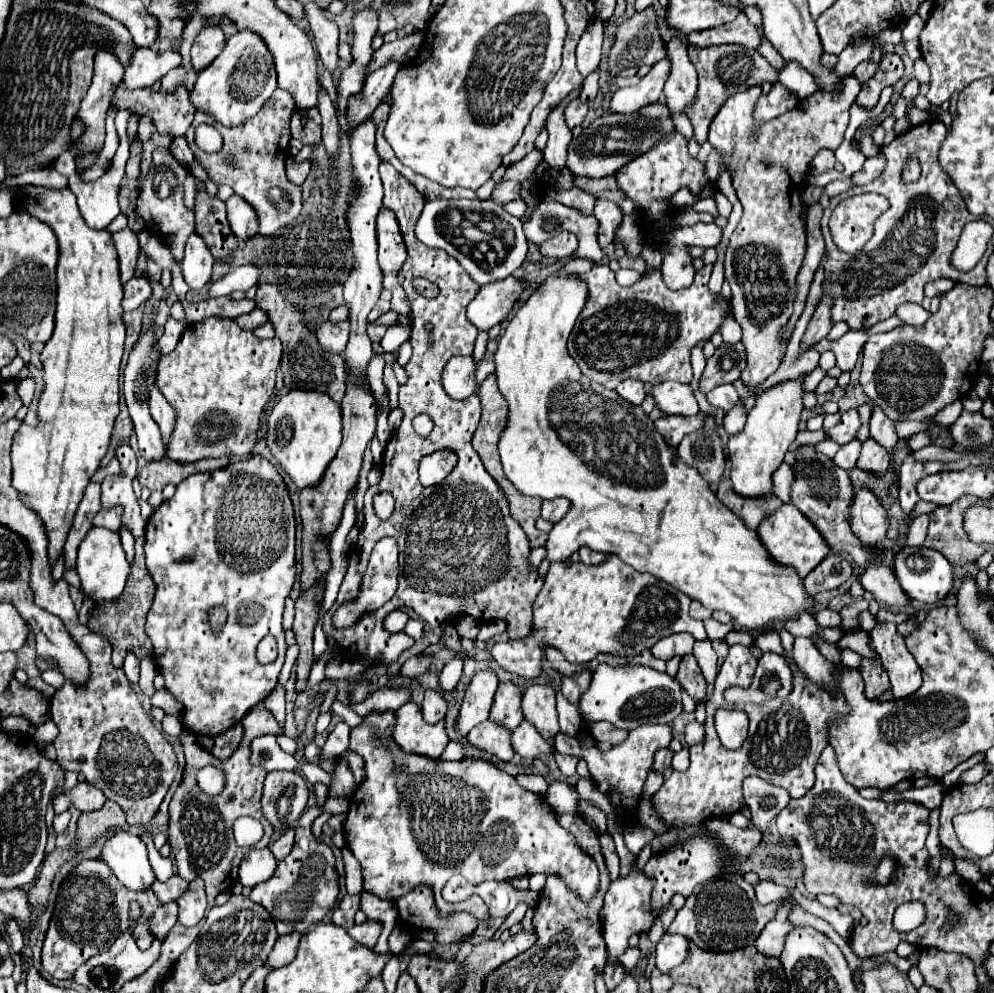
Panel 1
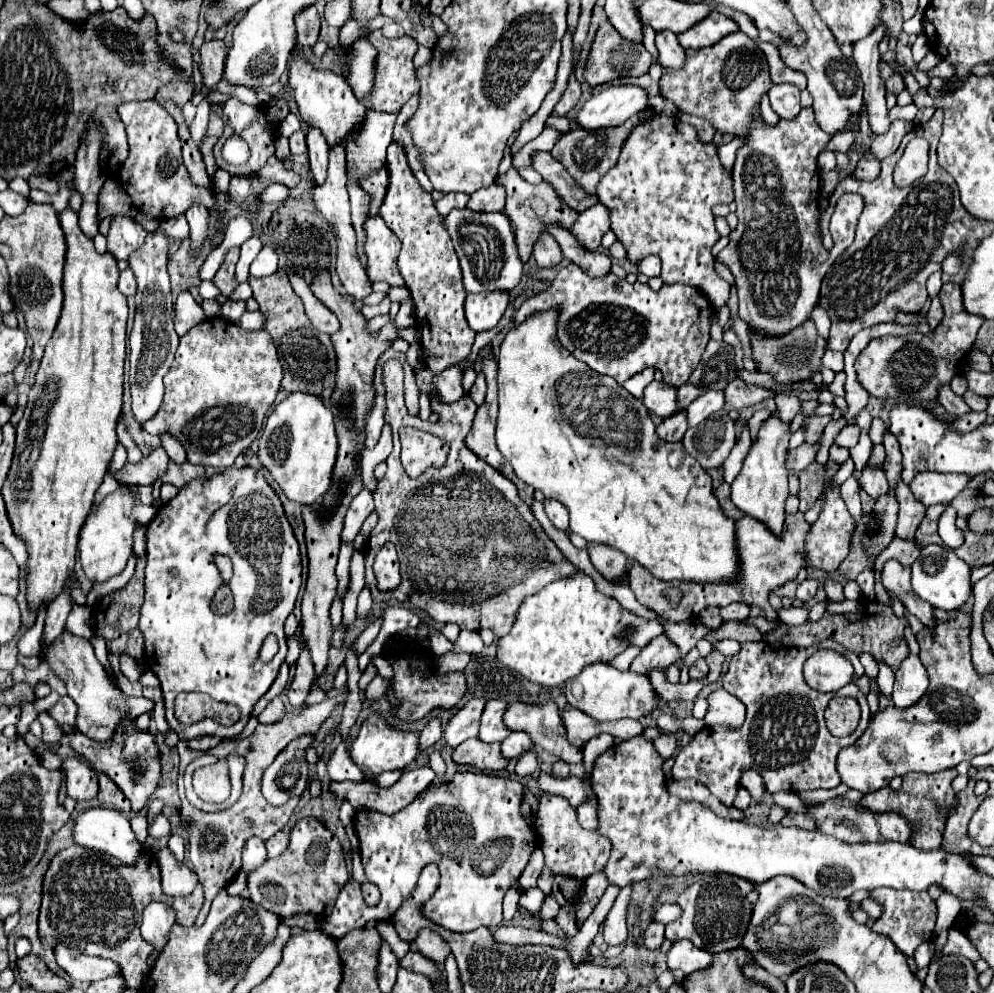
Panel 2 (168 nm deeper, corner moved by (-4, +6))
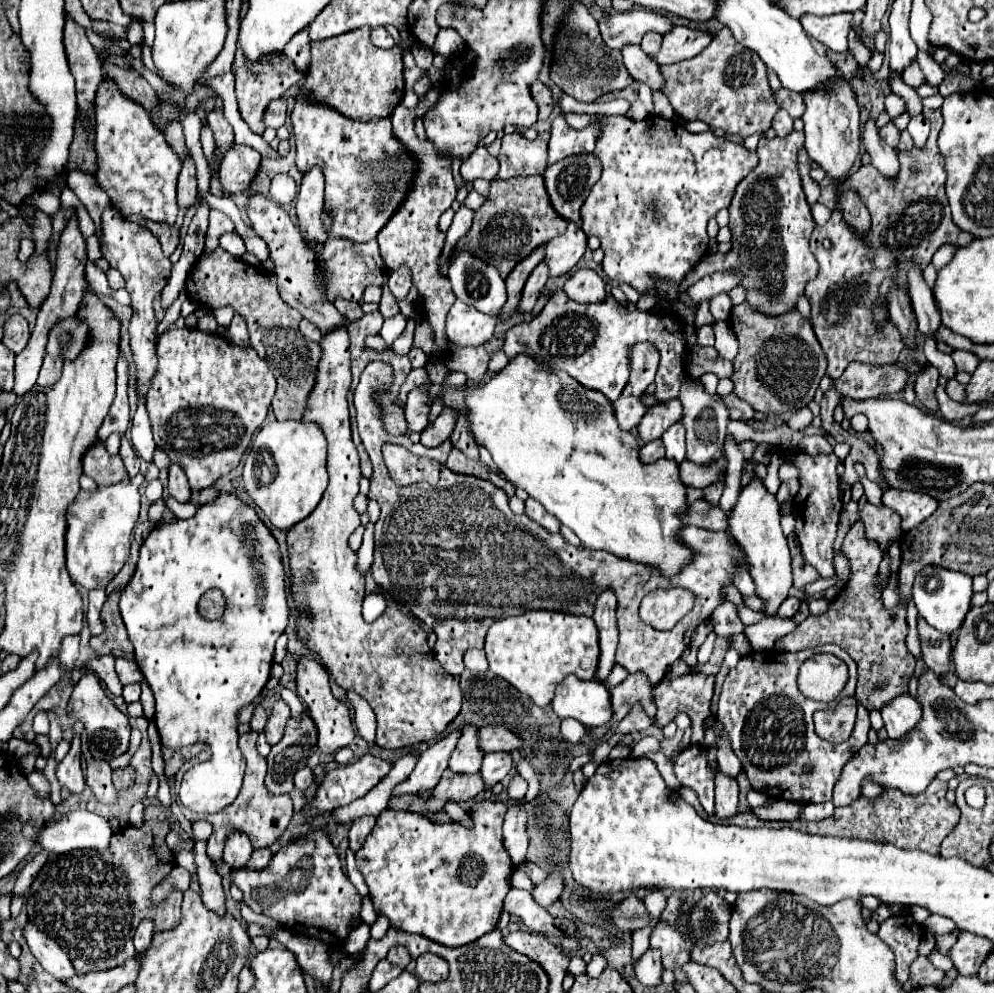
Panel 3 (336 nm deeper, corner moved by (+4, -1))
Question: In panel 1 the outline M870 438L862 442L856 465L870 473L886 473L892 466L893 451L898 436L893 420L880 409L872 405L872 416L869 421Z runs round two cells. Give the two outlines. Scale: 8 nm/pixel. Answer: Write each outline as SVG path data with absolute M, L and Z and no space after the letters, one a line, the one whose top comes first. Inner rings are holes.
M872 405L872 416L869 421L870 437L879 442L880 446L893 454L895 443L898 442L898 436L894 427L893 420L880 409L880 406Z
M873 437L867 438L862 442L859 458L856 465L859 469L870 471L870 473L886 473L892 466L893 454L888 453L884 446Z

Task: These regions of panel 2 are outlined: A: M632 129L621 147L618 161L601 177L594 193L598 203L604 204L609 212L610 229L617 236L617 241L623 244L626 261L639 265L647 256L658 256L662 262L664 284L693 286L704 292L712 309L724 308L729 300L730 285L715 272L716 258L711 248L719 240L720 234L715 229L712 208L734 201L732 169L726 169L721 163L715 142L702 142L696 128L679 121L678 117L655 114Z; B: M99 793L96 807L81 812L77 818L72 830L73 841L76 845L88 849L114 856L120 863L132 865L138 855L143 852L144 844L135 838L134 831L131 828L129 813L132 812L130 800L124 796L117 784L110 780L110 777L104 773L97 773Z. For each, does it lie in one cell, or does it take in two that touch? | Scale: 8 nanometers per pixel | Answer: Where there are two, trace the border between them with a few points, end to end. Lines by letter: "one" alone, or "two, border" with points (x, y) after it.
A: one
B: two, border (99, 804), (111, 806), (128, 814)

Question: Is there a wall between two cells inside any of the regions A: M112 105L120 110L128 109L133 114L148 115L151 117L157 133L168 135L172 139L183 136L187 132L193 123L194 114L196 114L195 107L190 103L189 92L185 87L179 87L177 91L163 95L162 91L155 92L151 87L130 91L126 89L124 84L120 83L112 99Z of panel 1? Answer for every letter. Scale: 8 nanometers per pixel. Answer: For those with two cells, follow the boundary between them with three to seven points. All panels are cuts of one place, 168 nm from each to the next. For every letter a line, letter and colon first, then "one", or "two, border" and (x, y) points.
A: one

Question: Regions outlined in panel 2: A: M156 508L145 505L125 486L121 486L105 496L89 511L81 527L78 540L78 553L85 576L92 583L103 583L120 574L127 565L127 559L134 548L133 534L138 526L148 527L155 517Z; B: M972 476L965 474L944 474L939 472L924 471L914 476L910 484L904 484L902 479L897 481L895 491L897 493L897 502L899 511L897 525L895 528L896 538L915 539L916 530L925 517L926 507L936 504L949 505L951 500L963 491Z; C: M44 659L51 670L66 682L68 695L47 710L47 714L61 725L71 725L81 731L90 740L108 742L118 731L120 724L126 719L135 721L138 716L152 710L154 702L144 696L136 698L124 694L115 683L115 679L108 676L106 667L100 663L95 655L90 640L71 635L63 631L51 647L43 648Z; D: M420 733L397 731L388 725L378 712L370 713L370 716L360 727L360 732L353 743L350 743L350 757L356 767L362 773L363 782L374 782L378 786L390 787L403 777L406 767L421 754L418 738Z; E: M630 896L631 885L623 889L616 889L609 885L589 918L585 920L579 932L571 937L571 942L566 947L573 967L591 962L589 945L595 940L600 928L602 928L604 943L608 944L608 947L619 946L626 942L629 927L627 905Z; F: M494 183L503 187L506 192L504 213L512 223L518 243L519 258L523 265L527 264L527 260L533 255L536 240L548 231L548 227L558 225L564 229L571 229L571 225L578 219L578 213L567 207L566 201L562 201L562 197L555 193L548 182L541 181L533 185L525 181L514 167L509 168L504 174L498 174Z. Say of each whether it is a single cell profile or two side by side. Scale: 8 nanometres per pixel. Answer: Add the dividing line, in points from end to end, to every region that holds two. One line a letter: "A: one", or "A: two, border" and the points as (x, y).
A: one
B: two, border (908, 484), (910, 492), (925, 507)
C: two, border (67, 695), (75, 705), (75, 728)
D: two, border (405, 769), (382, 771), (374, 781)
E: two, border (620, 889), (608, 914), (604, 918), (602, 927)
F: one

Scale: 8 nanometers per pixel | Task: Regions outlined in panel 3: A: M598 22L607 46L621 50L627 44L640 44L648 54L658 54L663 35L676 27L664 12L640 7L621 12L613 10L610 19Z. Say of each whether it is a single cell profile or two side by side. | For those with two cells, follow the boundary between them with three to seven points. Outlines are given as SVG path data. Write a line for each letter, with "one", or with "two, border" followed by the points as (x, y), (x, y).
A: two, border (662, 36), (658, 32), (647, 32), (640, 40), (640, 44)

